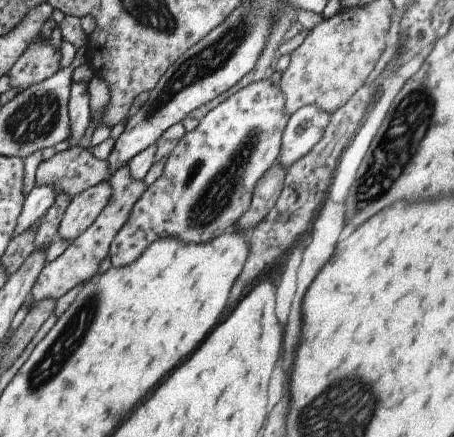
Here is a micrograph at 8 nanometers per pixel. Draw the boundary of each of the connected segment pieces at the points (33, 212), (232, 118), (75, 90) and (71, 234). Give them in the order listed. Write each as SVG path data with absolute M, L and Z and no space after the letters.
M52 185L36 186L25 196L20 216L17 218L17 225L13 238L23 232L34 229L40 219L44 217L48 208L54 204L56 200L56 192Z
M269 78L258 79L246 87L240 89L235 94L232 94L228 99L224 100L222 103L218 104L215 108L208 111L206 116L204 116L198 126L191 132L187 132L179 141L176 147L169 154L168 161L164 166L162 175L157 178L157 180L152 183L145 191L144 194L136 201L133 206L132 212L128 217L128 220L124 223L124 226L116 233L114 240L112 241L111 247L109 248L109 256L111 263L114 267L120 268L126 265L132 264L138 257L150 246L154 241L160 240L162 237L177 237L180 241L186 245L187 243L194 243L199 245L202 243L210 242L214 240L217 236L222 236L222 234L235 228L236 224L241 219L241 216L250 208L251 200L253 197L253 190L255 189L256 183L262 175L277 162L279 157L279 150L281 149L281 138L283 135L283 130L291 117L285 111L285 96L281 91L279 84L273 84Z
M74 81L71 84L69 96L69 123L71 126L71 138L69 148L76 148L80 138L84 135L86 127L91 121L89 109L89 83L86 81Z
M102 181L71 198L59 225L57 240L70 242L78 238L109 203L111 194L109 181Z

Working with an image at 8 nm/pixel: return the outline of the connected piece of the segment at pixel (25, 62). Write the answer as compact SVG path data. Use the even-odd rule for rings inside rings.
M40 34L32 40L8 73L12 89L23 91L58 72L62 53L54 46L56 37L43 39Z

